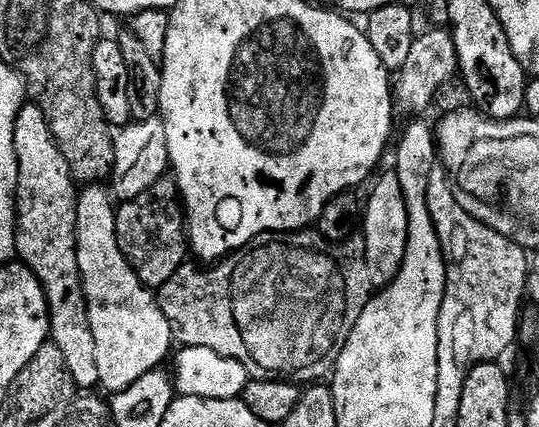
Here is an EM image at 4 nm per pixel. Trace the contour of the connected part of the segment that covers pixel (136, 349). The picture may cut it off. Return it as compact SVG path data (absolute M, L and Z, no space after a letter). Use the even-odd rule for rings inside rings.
M92 184L87 188L79 191L76 199L76 255L78 256L78 268L80 269L80 275L84 281L84 299L88 301L88 327L90 332L94 332L94 360L96 361L96 377L99 385L105 386L108 392L115 392L118 390L125 390L130 388L130 384L134 384L138 380L142 380L142 376L146 376L146 372L163 367L164 357L168 354L168 349L174 346L174 339L172 337L172 329L170 324L166 320L166 316L162 312L157 295L153 293L151 289L148 289L140 282L138 276L135 274L134 268L128 263L127 256L119 250L118 236L116 235L115 224L117 207L113 204L114 198L111 193L105 187L100 184Z

